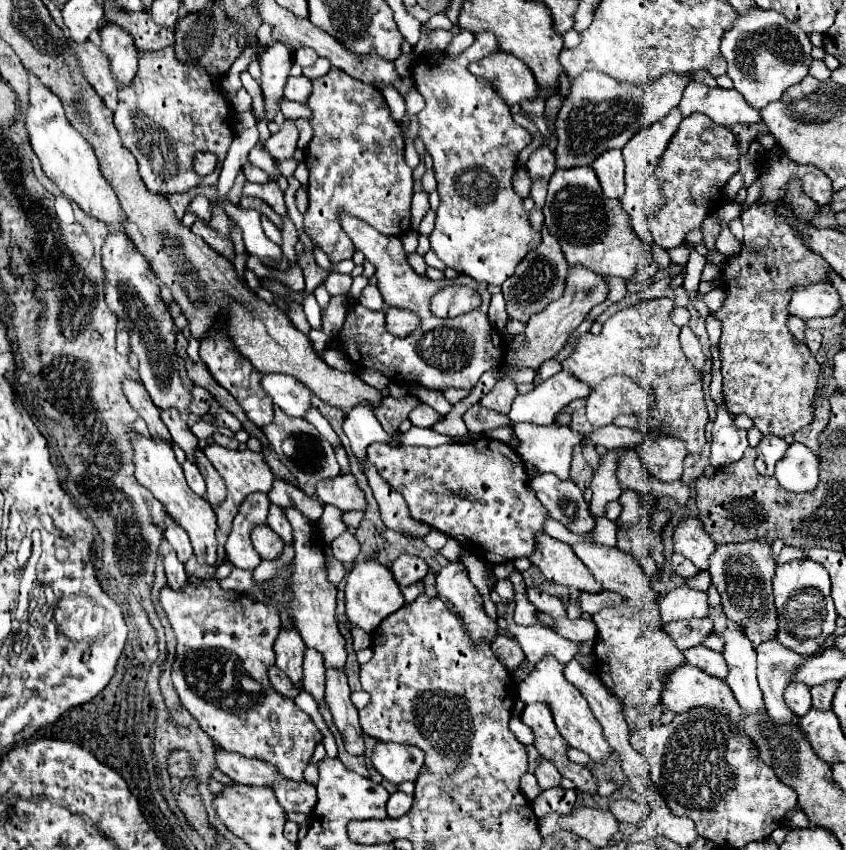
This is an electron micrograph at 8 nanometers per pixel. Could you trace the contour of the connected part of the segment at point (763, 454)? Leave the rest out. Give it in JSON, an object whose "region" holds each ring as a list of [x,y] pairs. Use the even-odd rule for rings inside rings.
{"region":[[[765,435],[759,445],[755,447],[757,451],[757,459],[755,459],[755,469],[759,475],[773,475],[775,473],[775,465],[785,457],[787,451],[787,443],[781,437],[773,437],[773,435]]]}

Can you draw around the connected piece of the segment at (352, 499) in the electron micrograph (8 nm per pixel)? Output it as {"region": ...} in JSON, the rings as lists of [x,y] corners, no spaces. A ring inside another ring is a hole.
{"region":[[[351,473],[319,481],[315,485],[315,495],[323,505],[333,505],[341,511],[363,511],[365,507],[365,495]]]}

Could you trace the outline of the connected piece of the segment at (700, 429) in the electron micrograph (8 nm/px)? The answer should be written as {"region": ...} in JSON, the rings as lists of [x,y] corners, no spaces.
{"region":[[[659,297],[617,311],[605,321],[599,335],[587,333],[579,341],[575,353],[563,361],[563,369],[587,383],[591,389],[599,387],[599,383],[611,375],[631,377],[637,385],[653,393],[653,405],[645,413],[637,415],[641,427],[635,431],[643,437],[653,437],[655,429],[661,429],[665,435],[681,439],[687,445],[687,453],[701,453],[707,425],[701,375],[681,349],[681,329],[669,319],[671,309],[673,299]]]}

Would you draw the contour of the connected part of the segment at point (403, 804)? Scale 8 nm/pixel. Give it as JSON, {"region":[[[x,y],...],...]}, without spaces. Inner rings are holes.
{"region":[[[397,791],[387,801],[387,815],[393,817],[393,819],[395,817],[403,817],[409,811],[411,803],[413,803],[413,795],[405,795],[405,793]]]}

